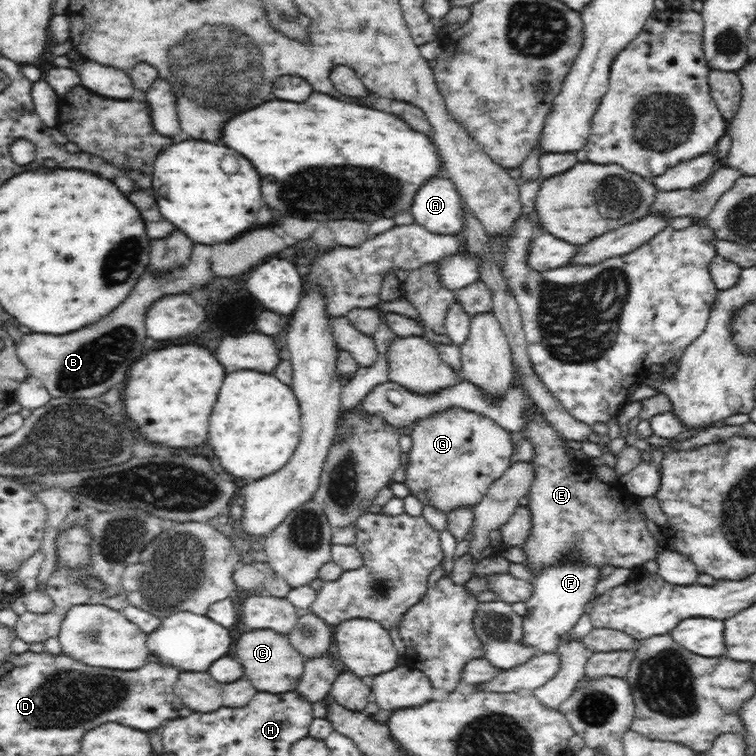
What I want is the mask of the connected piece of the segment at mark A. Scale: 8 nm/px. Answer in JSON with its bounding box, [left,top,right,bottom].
[412,176,463,237]

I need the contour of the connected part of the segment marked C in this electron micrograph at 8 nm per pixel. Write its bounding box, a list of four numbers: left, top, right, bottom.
[234,630,305,694]

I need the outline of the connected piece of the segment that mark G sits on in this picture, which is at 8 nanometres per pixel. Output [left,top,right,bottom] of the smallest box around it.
[403,407,512,514]

